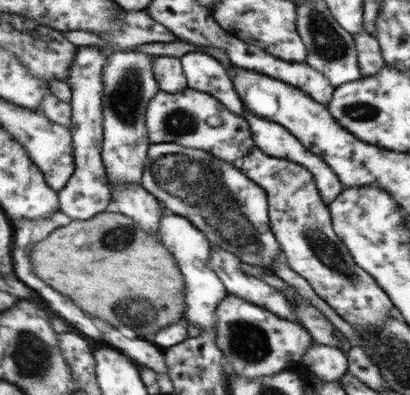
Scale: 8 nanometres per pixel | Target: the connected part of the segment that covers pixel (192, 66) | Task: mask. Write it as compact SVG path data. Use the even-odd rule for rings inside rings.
M191 51L180 57L187 87L209 94L233 114L243 117L243 106L223 66L211 55Z

